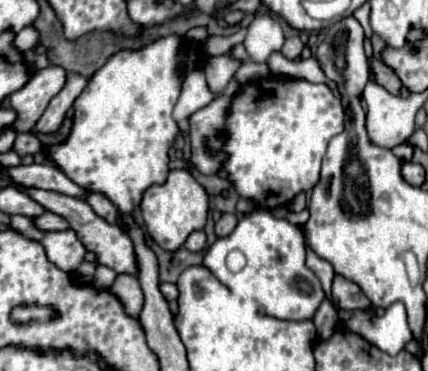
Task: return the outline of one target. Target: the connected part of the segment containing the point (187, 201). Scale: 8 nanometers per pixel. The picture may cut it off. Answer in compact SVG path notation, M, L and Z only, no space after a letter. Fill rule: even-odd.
M173 169L167 183L153 185L141 199L141 217L149 237L165 251L177 251L193 231L201 231L209 217L209 195L187 169Z

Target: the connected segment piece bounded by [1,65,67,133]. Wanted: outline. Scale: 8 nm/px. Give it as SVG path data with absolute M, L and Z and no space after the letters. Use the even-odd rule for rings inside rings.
M49 65L45 69L35 71L19 91L7 95L1 107L13 109L17 113L17 119L11 129L15 129L17 133L31 131L41 119L53 95L57 95L57 91L61 91L61 87L65 85L65 75L67 71L63 71L61 67Z

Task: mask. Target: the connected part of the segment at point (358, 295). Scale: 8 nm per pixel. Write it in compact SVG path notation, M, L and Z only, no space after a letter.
M335 275L335 279L333 279L331 297L341 309L363 309L363 311L371 309L371 301L361 291L361 287L353 281L343 279L341 275Z

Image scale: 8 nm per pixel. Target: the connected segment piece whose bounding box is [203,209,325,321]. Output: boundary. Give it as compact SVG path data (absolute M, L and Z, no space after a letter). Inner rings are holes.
M257 209L241 219L235 231L227 237L217 239L207 251L203 265L229 289L257 289L257 309L265 315L289 321L307 321L313 319L315 311L325 299L325 291L317 275L305 265L305 235L299 225L293 225L287 219L277 219L269 209ZM239 249L245 253L247 263L239 273L231 273L225 265L229 251Z

